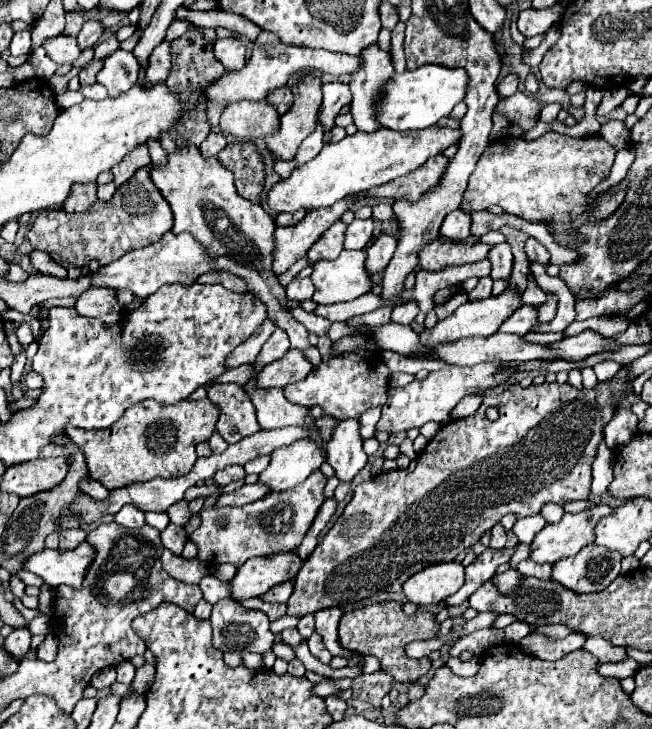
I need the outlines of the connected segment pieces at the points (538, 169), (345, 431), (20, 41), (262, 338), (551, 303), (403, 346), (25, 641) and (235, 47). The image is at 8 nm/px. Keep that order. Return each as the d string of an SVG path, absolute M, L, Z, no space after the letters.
M550 132L534 142L514 136L498 138L482 152L468 180L460 210L470 214L500 206L504 212L524 220L552 220L556 242L566 244L566 224L574 222L572 228L582 224L580 216L592 204L584 196L610 174L614 154L616 150L598 136L570 138Z
M356 418L338 422L330 442L326 444L326 456L340 480L352 480L366 466L368 456L362 450L360 422Z
M30 30L16 32L12 42L10 42L10 54L12 56L22 56L30 52Z
M268 318L262 328L258 328L258 332L254 332L254 336L250 340L246 340L242 346L238 346L238 350L234 354L230 354L230 368L236 368L240 364L248 364L248 362L254 362L256 356L260 354L264 342L270 338L270 334L274 332L274 322Z
M546 292L546 302L536 306L538 310L538 320L540 322L550 322L556 314L556 308L558 308L558 296L552 294L552 292Z
M390 322L390 324L384 324L382 328L374 328L374 332L370 334L374 336L374 340L378 340L378 346L382 350L392 350L402 356L408 356L412 352L416 354L424 352L424 348L418 342L418 334L410 326Z
M16 628L12 630L8 636L6 636L6 642L4 642L4 648L8 654L12 654L14 658L22 660L22 656L28 652L30 648L30 632L28 628Z
M222 38L214 42L214 56L228 68L242 68L246 46L238 38Z

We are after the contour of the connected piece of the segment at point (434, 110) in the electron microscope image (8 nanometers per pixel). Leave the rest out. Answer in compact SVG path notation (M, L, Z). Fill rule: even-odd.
M426 64L426 66L420 66L418 70L406 70L404 74L394 74L390 84L382 92L378 120L382 122L384 128L392 128L392 130L422 130L422 128L434 126L442 116L448 116L452 108L466 98L468 80L470 78L464 68L448 68L438 64Z

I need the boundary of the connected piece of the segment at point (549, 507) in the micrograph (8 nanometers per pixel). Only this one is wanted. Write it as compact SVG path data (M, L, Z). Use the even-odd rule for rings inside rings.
M546 504L542 508L542 516L546 518L546 522L558 522L564 514L566 514L564 508L562 506L556 506L556 504Z

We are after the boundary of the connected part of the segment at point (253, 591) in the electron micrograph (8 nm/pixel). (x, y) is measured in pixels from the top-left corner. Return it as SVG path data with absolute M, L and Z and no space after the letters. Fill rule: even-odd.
M296 552L248 560L238 568L234 580L228 582L230 598L242 602L254 596L262 596L272 586L296 578L300 564L302 560L298 558Z

